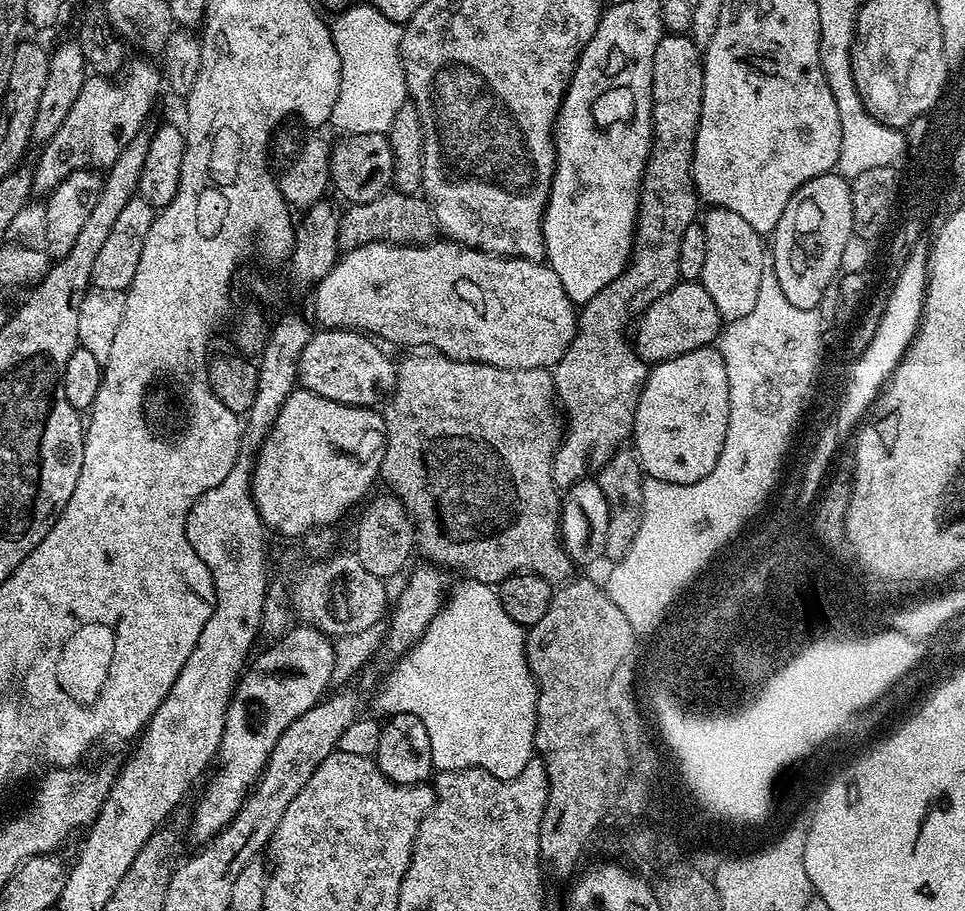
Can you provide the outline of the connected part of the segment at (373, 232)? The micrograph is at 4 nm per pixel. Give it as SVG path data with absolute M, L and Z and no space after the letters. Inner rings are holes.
M389 190L382 193L372 202L348 204L340 217L340 247L347 250L363 244L372 244L375 240L386 240L389 244L430 244L437 235L438 229L432 208L423 195L411 192Z

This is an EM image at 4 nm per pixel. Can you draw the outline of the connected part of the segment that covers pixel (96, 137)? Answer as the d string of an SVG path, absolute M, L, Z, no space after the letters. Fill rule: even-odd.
M136 60L131 64L132 61L119 78L89 75L70 114L66 114L66 122L62 122L62 130L58 130L58 134L54 134L54 138L43 145L41 152L44 153L40 161L34 164L33 193L52 192L67 176L83 168L106 170L114 158L122 154L126 142L130 142L134 134L144 127L156 104L156 95L160 92L162 72L148 60Z

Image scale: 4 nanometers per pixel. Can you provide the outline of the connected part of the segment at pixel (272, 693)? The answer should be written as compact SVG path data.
M303 622L289 627L279 637L277 644L266 649L260 657L257 655L251 661L251 670L245 671L240 677L240 683L236 685L236 691L232 693L232 701L228 704L226 714L226 726L222 734L222 742L218 753L218 765L221 772L204 788L204 797L196 808L196 836L200 842L207 842L216 836L238 814L238 810L244 804L249 792L256 787L260 775L268 765L268 759L272 757L274 746L285 730L306 710L310 710L321 700L325 699L329 691L328 683L333 683L336 675L336 646L333 637L311 624Z

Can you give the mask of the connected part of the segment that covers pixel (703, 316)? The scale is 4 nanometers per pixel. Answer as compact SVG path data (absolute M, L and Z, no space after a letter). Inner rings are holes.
M681 282L669 292L660 293L639 316L635 321L634 347L645 362L672 360L690 350L715 345L722 331L718 306L714 306L714 298L710 298L710 294L698 282Z

